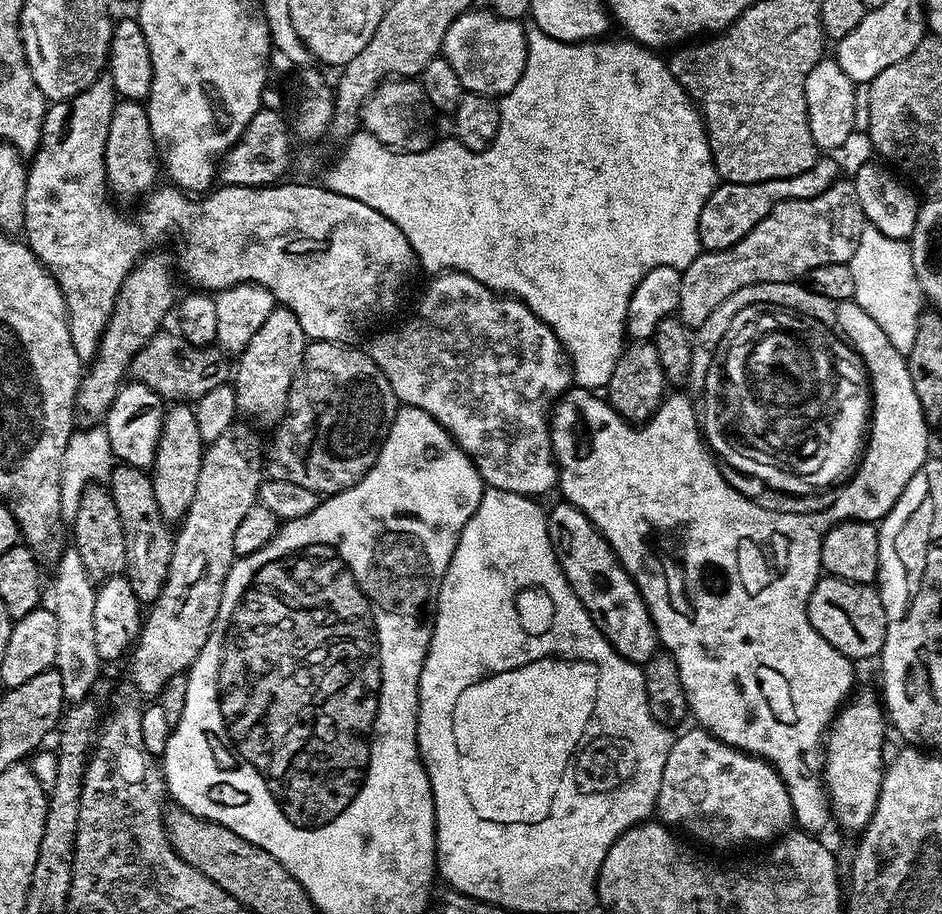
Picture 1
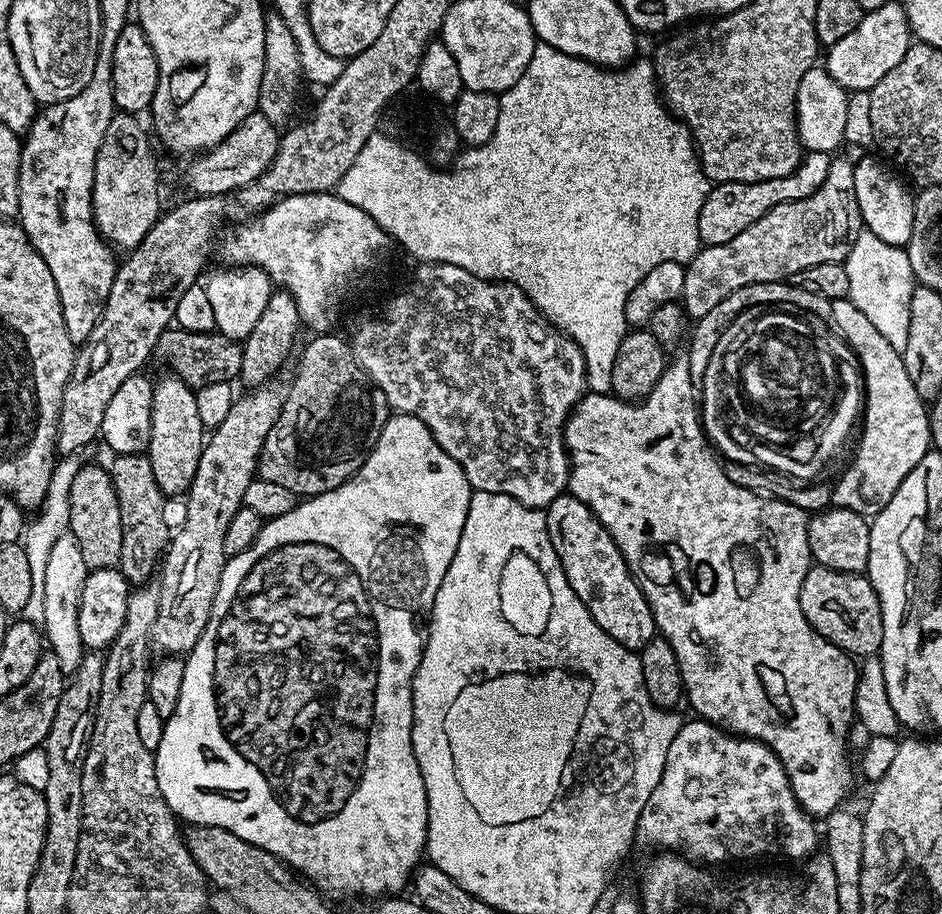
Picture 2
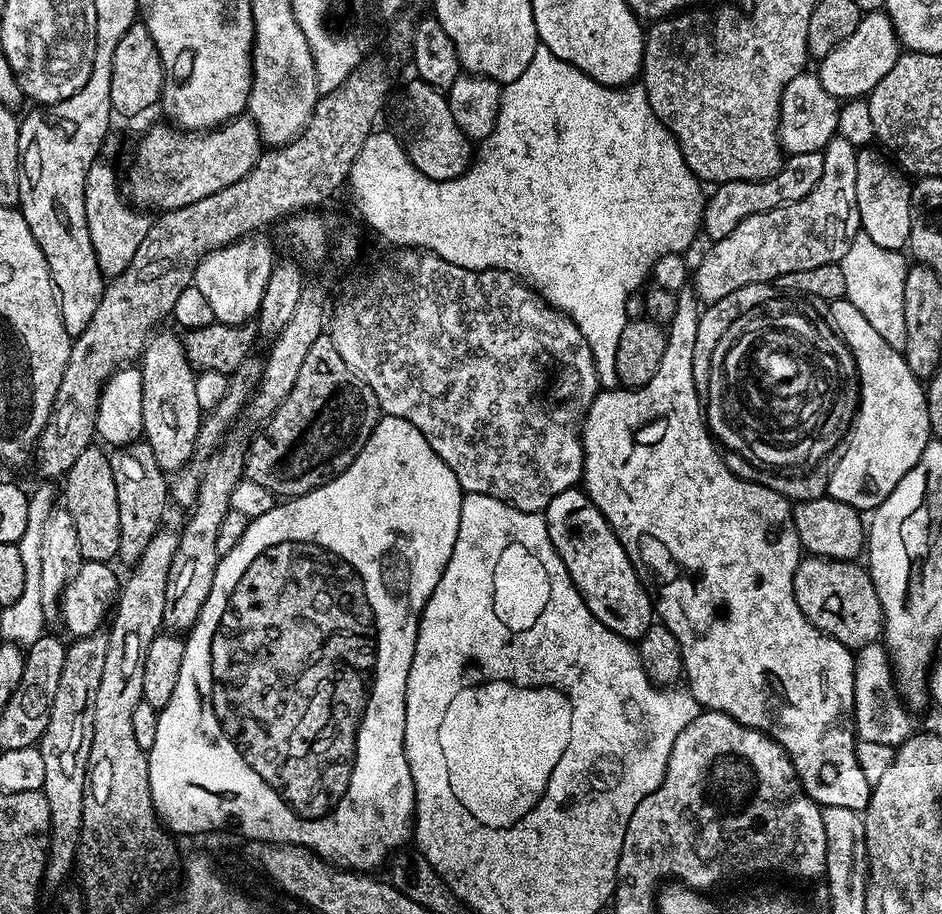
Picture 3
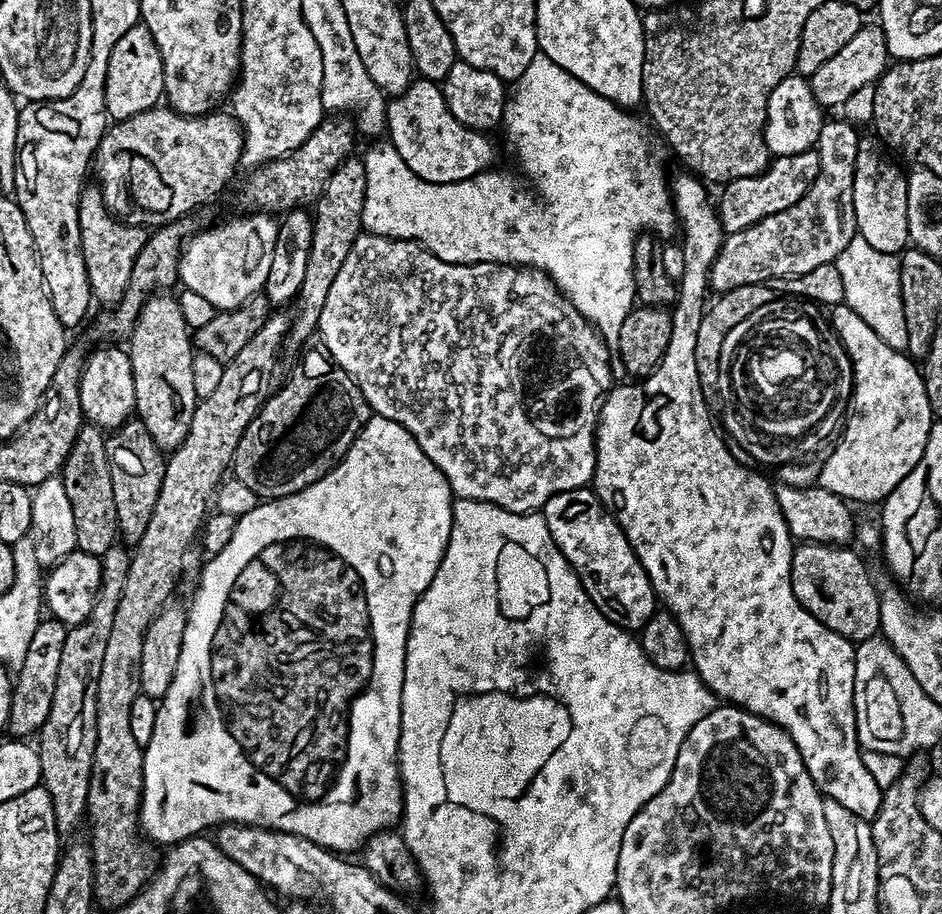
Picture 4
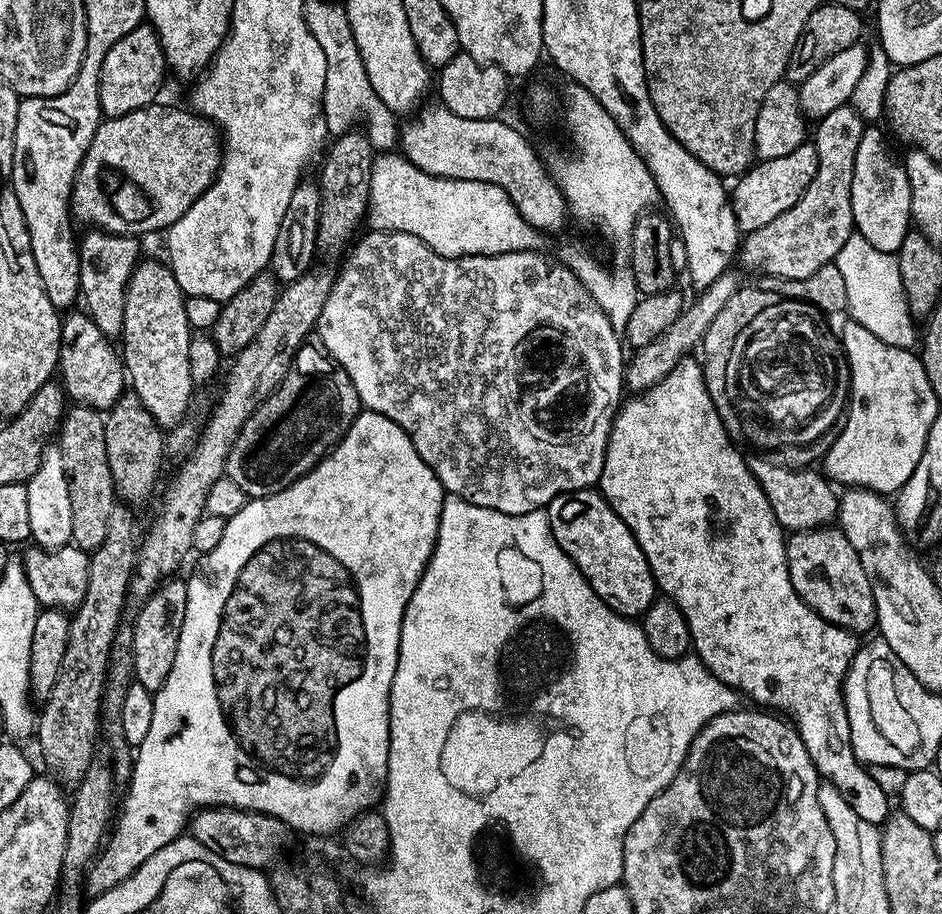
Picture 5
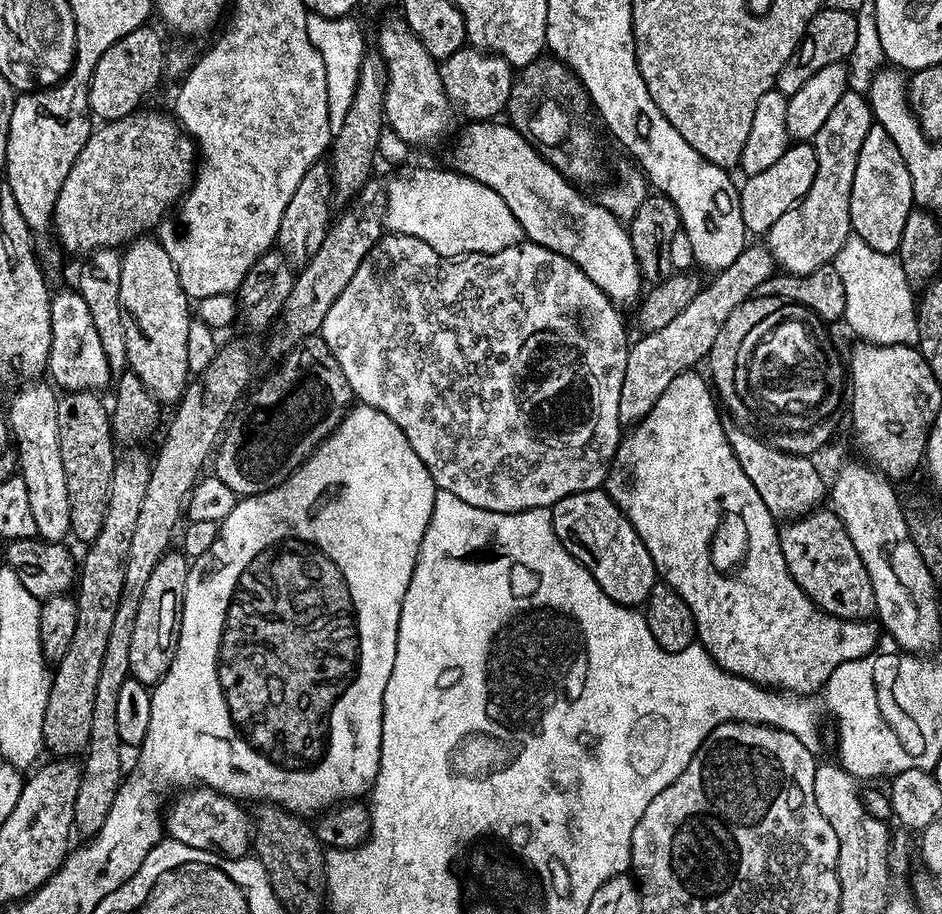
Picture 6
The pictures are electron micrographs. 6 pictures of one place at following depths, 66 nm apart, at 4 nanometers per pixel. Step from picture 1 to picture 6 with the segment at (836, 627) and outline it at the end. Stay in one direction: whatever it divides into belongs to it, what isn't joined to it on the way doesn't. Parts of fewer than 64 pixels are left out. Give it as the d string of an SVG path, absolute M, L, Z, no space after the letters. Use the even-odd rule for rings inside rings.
M813 510L785 524L788 525L779 529L780 549L800 589L831 616L840 620L868 620L876 611L874 586L870 586L870 574L866 574L866 566L862 566L862 558L835 512Z

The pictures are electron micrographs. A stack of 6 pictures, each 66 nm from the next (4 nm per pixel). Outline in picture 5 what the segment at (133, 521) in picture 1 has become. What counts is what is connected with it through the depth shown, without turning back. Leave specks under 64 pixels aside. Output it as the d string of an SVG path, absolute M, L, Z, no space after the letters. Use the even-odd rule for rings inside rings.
M131 388L125 389L118 402L107 411L104 421L107 461L115 480L117 497L127 505L142 504L150 496L166 454L166 438L156 419L143 406Z

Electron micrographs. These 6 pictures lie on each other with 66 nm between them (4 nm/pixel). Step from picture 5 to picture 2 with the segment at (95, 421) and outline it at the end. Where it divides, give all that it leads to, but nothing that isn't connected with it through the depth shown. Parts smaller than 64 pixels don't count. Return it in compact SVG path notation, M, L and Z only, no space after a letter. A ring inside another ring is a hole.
M85 463L70 486L70 518L67 531L78 538L78 547L89 570L115 568L119 565L122 551L122 523L114 482L107 467Z

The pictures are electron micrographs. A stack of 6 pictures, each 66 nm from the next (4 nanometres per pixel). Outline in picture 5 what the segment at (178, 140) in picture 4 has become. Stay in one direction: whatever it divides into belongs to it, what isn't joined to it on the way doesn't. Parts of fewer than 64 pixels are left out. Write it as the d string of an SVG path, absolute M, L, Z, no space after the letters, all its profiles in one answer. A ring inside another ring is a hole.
M153 102L147 104L144 108L134 110L130 114L113 116L111 118L101 119L98 130L86 150L84 160L80 163L80 171L76 173L76 183L72 189L72 199L70 201L70 211L77 221L80 220L84 226L91 226L93 229L101 232L113 232L116 236L134 236L139 237L140 232L156 232L167 230L190 206L194 206L196 199L202 195L215 180L217 172L220 171L220 158L222 155L222 137L215 124L211 120L205 120L202 116L197 116L195 112L184 108L171 108L168 104Z

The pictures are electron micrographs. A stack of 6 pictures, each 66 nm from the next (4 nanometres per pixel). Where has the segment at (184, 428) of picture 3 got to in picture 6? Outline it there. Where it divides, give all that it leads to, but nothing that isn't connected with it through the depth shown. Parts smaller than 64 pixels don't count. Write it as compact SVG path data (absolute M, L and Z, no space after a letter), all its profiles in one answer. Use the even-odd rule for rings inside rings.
M141 235L123 249L118 306L122 310L122 327L126 329L128 368L142 378L142 386L146 386L156 401L172 406L190 381L186 360L190 297L178 282L178 270L174 270L170 254L166 254L159 239L152 237L151 240L148 236L151 235Z

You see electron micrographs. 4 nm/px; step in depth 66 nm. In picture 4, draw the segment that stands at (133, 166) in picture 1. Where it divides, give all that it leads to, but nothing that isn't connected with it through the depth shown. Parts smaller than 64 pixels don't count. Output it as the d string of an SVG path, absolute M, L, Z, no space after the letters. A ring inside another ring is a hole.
M81 187L78 202L78 230L82 256L86 258L86 278L90 282L92 299L97 305L111 306L117 304L130 282L130 274L134 270L134 262L138 262L138 254L142 254L142 246L146 246L149 233L141 225L127 224L112 214L104 204L99 187Z

